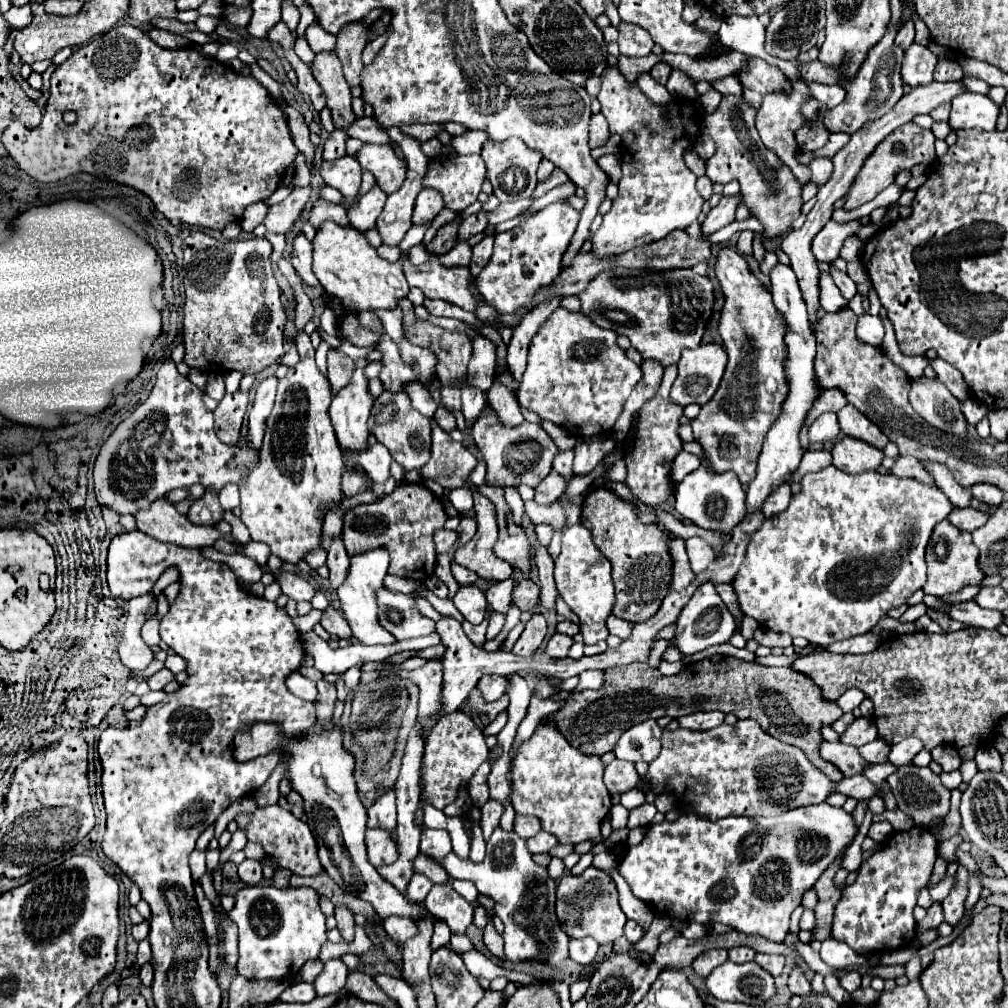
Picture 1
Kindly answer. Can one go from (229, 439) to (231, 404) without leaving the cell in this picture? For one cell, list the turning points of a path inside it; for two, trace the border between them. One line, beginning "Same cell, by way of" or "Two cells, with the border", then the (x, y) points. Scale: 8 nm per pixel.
Same cell, by way of (227, 437)

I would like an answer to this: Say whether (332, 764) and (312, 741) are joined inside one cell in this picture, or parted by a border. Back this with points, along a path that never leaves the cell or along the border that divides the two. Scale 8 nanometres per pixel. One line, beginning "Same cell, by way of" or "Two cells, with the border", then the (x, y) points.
Same cell, by way of (326, 750)

